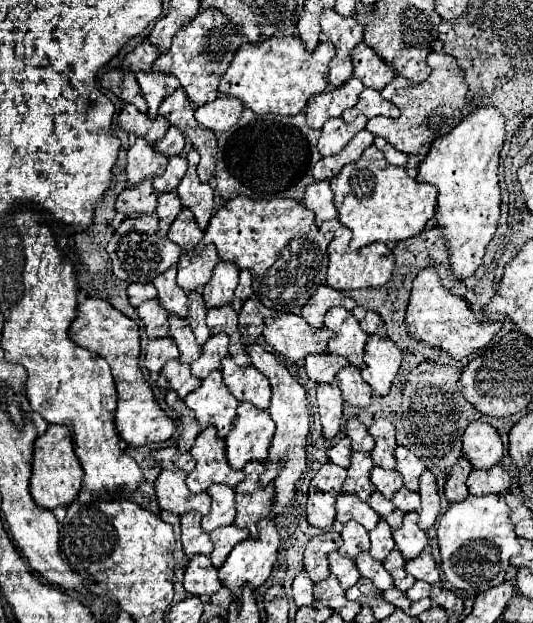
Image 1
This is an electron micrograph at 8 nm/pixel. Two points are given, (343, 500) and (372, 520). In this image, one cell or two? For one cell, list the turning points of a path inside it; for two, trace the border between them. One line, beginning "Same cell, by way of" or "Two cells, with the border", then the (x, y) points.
Same cell, by way of (358, 505)

